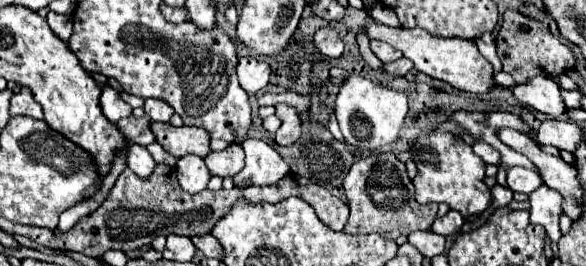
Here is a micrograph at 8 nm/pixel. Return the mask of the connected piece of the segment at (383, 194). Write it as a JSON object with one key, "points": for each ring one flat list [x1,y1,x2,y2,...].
{"points":[[377,152,357,160,345,176,343,190,351,208,351,216,345,226,345,232,349,234,377,232,383,238,395,240,403,234,409,236,417,230,429,230,437,216,437,204,421,206,413,198,413,182,405,172,405,164,393,152]]}

